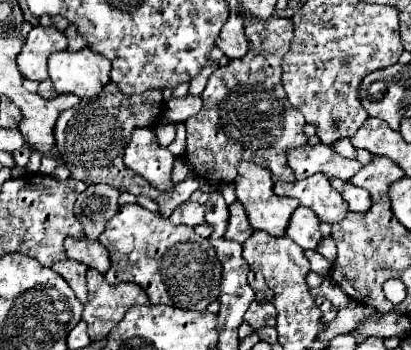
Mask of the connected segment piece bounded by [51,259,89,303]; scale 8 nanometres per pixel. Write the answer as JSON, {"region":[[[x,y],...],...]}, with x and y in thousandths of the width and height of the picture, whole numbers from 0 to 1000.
{"region":[[[158,740],[158,746],[144,746],[124,763],[129,774],[139,774],[168,814],[173,826],[182,831],[187,854],[197,866],[212,860],[212,803],[207,803],[207,780],[212,780],[212,763],[202,751],[187,751],[178,740]]]}

